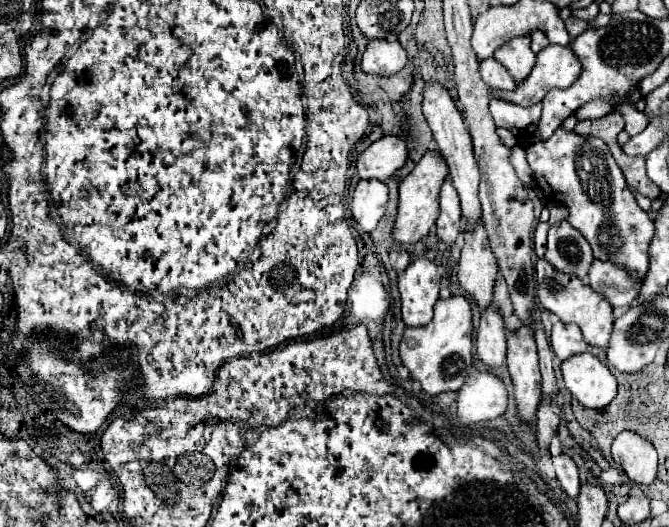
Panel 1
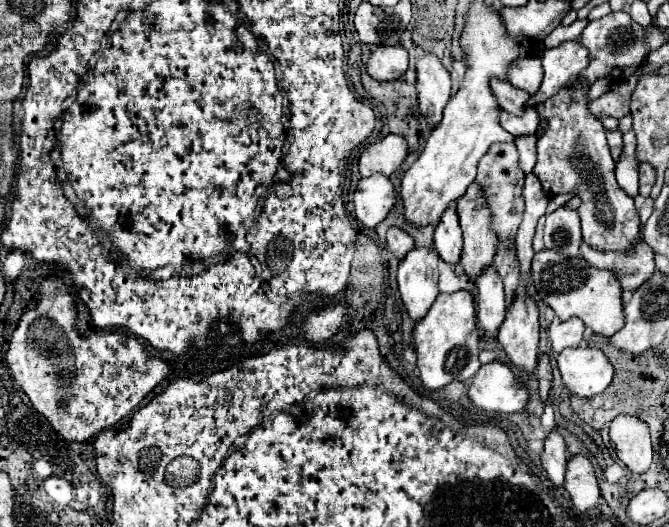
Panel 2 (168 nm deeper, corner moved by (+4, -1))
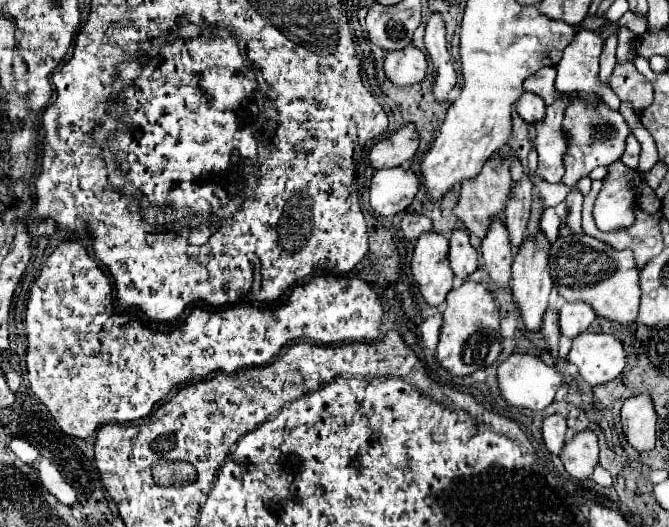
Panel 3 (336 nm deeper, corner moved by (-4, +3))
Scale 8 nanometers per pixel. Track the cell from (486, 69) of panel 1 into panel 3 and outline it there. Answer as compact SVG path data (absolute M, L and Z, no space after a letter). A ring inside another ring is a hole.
M524 92L520 96L520 100L516 102L516 110L518 114L528 122L528 124L536 124L540 120L544 120L544 112L546 112L546 104L540 96L534 96L530 92Z

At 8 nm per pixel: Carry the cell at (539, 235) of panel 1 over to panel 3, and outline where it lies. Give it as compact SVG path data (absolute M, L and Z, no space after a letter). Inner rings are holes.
M560 202L558 206L552 206L552 208L544 210L542 220L540 220L540 228L546 232L546 236L548 236L550 242L554 242L560 236L560 228L564 226L566 216L568 216L568 208L566 208L564 202Z

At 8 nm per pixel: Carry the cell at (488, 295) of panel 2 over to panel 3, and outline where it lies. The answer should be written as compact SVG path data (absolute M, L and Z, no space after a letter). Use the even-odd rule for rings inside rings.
M504 214L492 216L492 226L488 226L480 250L484 268L490 270L490 280L496 286L506 286L510 280L510 268L514 260L510 246L512 244L508 240L508 228L504 228Z

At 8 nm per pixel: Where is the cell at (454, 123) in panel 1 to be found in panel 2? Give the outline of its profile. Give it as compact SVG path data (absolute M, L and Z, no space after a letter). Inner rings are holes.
M424 54L416 62L416 72L420 112L428 124L436 126L442 120L442 112L450 100L450 74L434 54Z

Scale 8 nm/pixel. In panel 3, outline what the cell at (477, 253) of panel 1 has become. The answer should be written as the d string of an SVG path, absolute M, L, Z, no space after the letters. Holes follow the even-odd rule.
M496 152L496 156L492 156L492 160L488 160L484 164L484 168L472 180L464 180L454 214L464 222L464 226L468 228L470 234L484 238L484 232L488 230L488 224L490 224L490 216L504 210L510 190L512 190L512 178L510 178L510 170L508 170L508 160L504 160L504 156L500 156L500 152Z

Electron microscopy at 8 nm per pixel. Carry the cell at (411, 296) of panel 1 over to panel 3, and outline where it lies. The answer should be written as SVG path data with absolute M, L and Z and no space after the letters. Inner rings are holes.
M424 232L414 248L412 276L430 306L440 306L452 290L454 272L448 264L448 238L438 232Z

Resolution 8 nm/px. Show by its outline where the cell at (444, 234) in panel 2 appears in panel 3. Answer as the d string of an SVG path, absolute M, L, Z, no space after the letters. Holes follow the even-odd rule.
M454 230L450 236L450 266L458 278L470 276L478 266L478 250L470 244L468 232Z

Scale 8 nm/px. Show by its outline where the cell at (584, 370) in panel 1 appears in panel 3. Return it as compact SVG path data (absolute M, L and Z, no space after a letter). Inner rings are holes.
M582 332L574 338L568 362L578 366L580 376L590 386L614 380L626 364L622 342L614 334L596 332Z

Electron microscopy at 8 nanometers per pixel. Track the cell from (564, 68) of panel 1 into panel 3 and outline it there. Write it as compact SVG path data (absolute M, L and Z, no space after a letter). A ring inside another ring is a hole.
M582 28L576 40L564 50L560 64L556 66L556 90L558 92L586 92L598 94L612 108L620 108L620 98L614 96L612 88L600 82L598 58L602 54L604 40L592 32Z

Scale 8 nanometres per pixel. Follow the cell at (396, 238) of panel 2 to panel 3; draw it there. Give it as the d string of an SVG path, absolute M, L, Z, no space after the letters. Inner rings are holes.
M406 212L404 218L402 218L402 232L404 236L408 236L408 240L416 242L418 236L422 232L428 232L432 230L432 220L428 216L422 216L422 214L414 214L414 212Z

